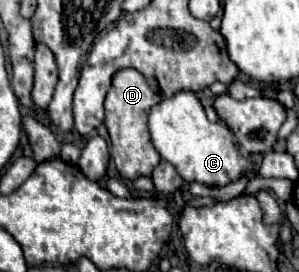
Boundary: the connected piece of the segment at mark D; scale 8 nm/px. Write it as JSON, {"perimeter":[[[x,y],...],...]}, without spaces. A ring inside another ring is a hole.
{"perimeter":[[[121,68],[111,78],[111,88],[105,98],[105,126],[111,138],[111,156],[123,178],[137,180],[139,176],[151,176],[159,164],[159,154],[151,144],[147,128],[147,116],[155,104],[161,102],[161,90],[155,78],[145,78],[135,68]]]}

